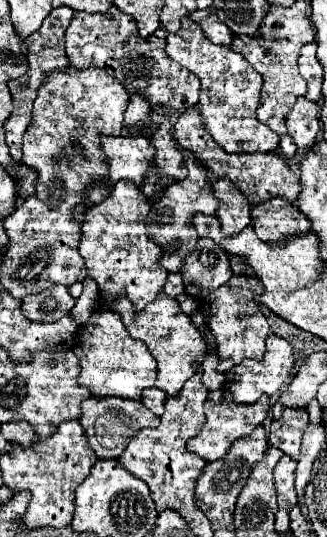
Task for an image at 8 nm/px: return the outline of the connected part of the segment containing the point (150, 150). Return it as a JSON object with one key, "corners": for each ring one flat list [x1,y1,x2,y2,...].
{"corners":[[102,136,100,138,102,150,106,154,106,160,110,164,110,176,108,182,96,182,88,190,88,204,96,206,106,198,106,194,112,190,112,186,118,180,132,180,138,188,142,186,142,176,152,166,152,160,156,156,154,146,146,136]]}

